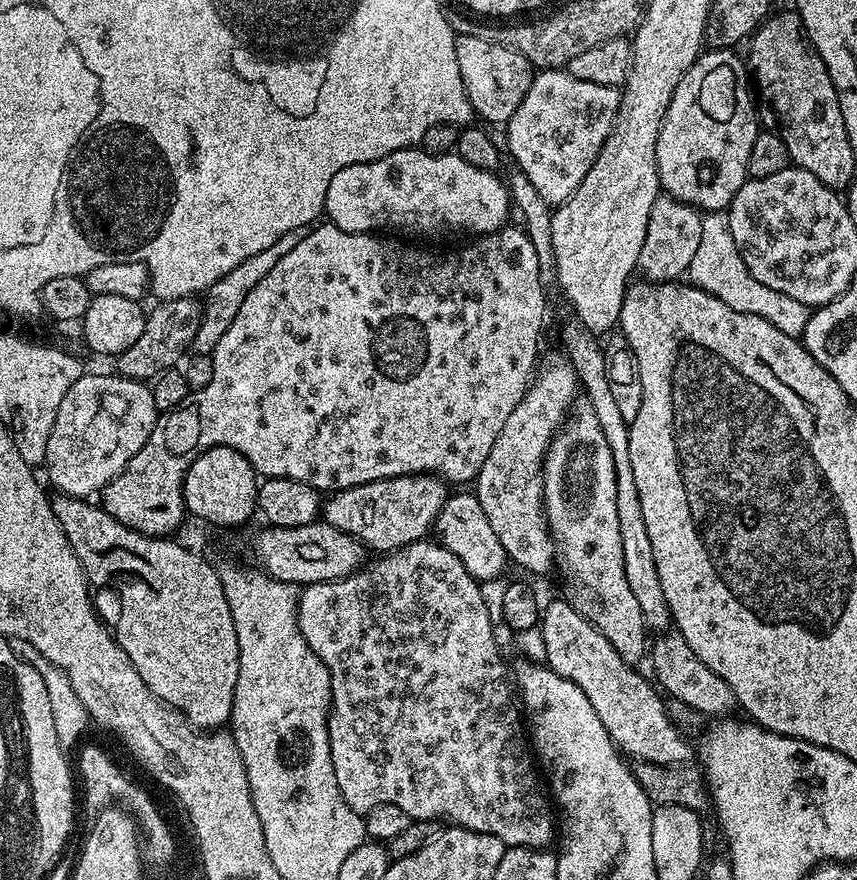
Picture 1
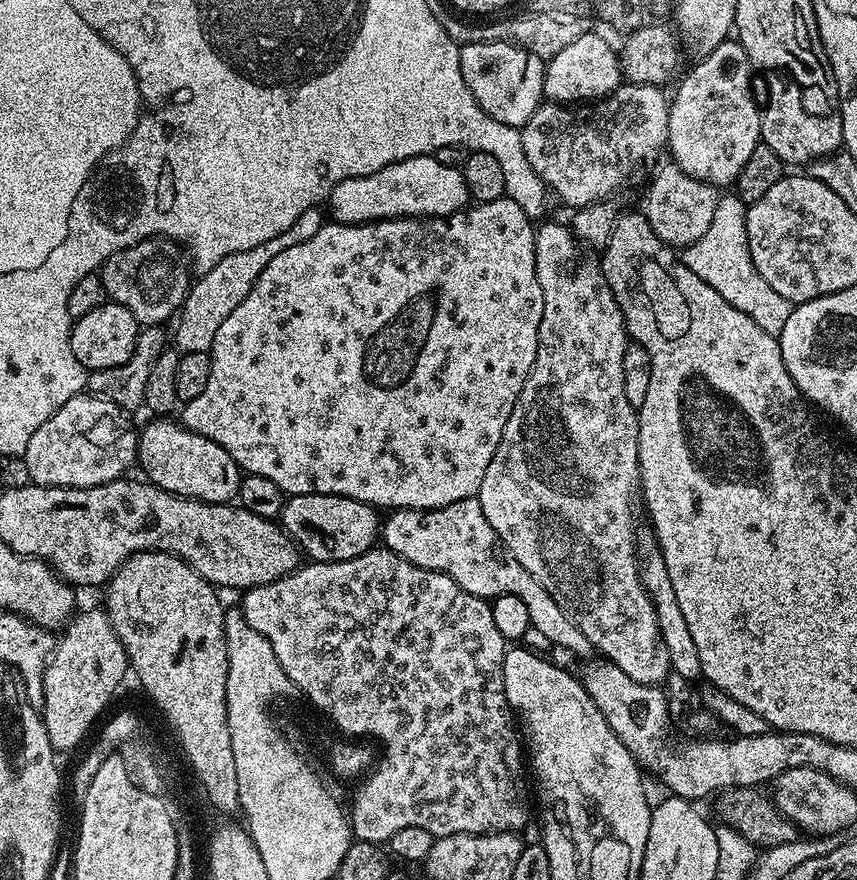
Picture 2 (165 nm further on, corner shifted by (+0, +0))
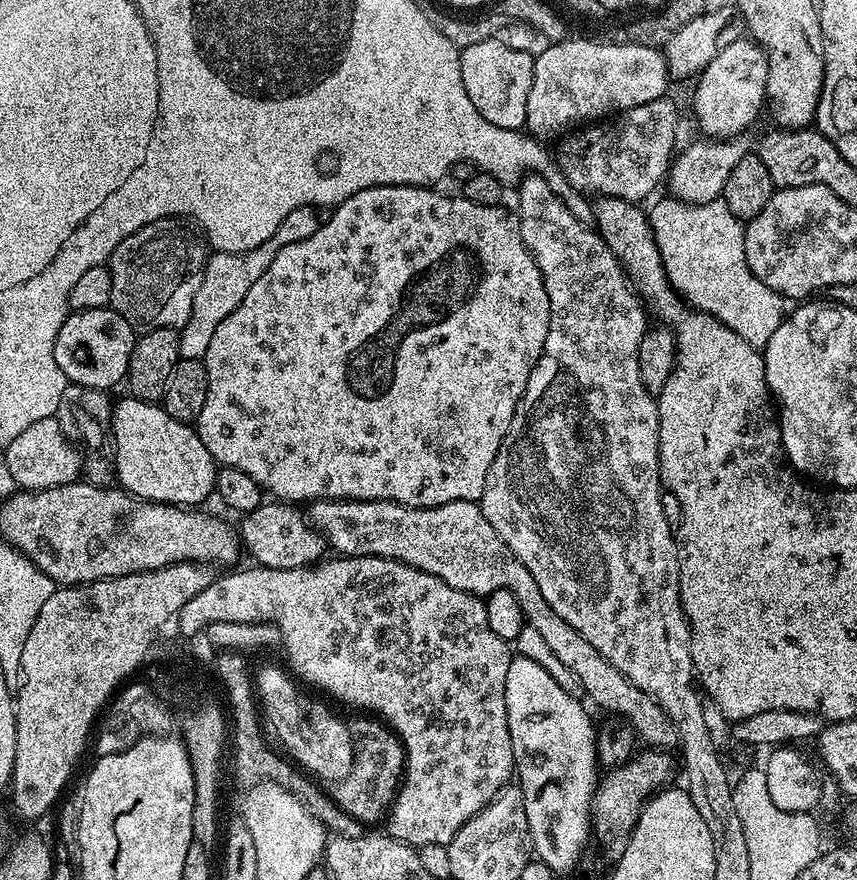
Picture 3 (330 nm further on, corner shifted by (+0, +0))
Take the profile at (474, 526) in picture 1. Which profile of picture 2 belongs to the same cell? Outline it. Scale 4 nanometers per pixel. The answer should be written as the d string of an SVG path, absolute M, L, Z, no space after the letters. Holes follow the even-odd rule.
M477 497L450 502L450 506L441 508L398 508L389 511L382 520L382 544L387 551L406 558L406 562L414 562L414 566L454 578L462 590L475 596L495 598L514 594L522 598L526 611L530 613L531 628L550 638L553 646L565 648L583 658L593 655L594 649L586 634L582 634L562 606L550 598L546 586L542 586L542 582L538 582L538 578L534 578L530 570L514 558L514 554L510 554L498 538L494 526L486 522L486 514L482 514Z

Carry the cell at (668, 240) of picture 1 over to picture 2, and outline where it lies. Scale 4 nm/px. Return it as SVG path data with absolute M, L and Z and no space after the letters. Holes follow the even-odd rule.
M667 162L652 176L648 184L648 193L644 196L642 211L650 222L650 230L662 238L662 242L673 250L688 248L706 230L710 230L710 222L714 222L714 210L718 210L721 193L717 185L707 184L690 174L683 172L674 162Z

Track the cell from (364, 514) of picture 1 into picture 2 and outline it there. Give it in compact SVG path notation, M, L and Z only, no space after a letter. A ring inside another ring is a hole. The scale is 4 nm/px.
M302 494L301 496L288 496L285 499L278 517L278 523L285 534L295 543L297 548L309 561L317 564L338 562L358 558L362 553L369 551L372 544L377 543L382 532L382 516L370 504L363 504L349 496L335 496L334 494Z

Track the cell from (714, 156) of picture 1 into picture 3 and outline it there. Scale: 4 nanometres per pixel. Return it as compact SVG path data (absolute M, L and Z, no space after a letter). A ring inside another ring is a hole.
M751 38L732 40L723 45L695 81L692 104L696 107L694 124L705 137L713 140L731 140L739 136L756 119L766 104L768 95L768 55Z

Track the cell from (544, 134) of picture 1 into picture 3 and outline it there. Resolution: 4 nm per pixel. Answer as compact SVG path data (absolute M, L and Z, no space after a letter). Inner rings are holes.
M665 94L649 104L625 108L603 122L592 122L579 130L569 131L559 141L560 149L555 149L554 159L570 186L596 198L613 196L633 202L644 202L659 184L661 187L677 151L676 127L682 118L681 113L676 113L676 104L670 97Z

